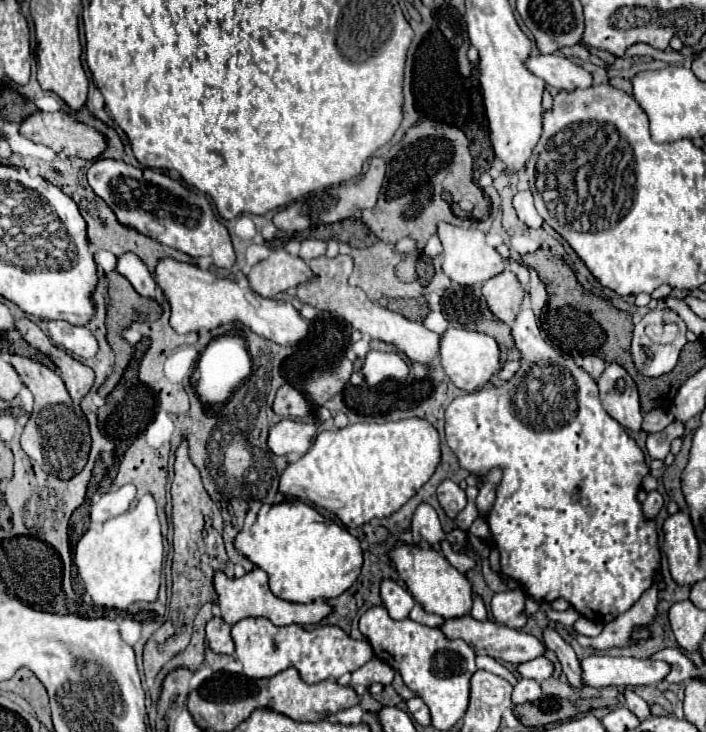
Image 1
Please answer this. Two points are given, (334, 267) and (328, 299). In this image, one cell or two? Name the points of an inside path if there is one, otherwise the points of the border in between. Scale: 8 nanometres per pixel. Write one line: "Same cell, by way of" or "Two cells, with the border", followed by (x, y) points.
Same cell, by way of (329, 283)

